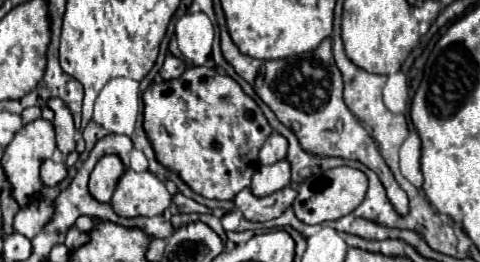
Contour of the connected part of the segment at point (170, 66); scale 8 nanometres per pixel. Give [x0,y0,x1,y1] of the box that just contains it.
[161,53,185,81]

